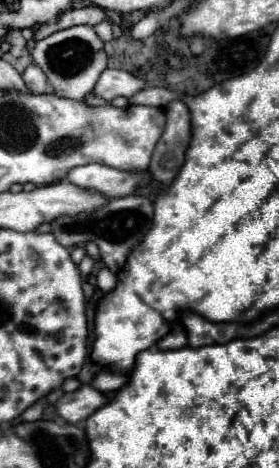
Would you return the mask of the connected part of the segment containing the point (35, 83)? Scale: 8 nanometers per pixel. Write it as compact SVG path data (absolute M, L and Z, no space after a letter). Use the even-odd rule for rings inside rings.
M31 65L31 67L27 67L25 71L23 71L23 81L25 81L25 85L29 87L29 91L31 93L35 93L35 95L41 95L41 93L45 93L47 91L47 79L45 79L45 73L41 71L41 67L37 67L37 65Z

